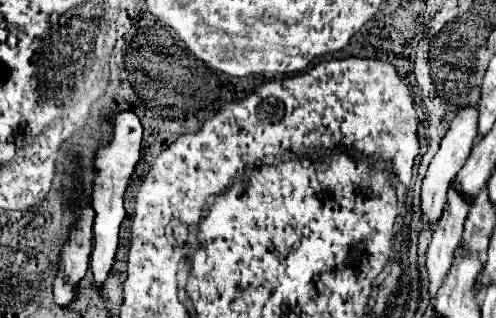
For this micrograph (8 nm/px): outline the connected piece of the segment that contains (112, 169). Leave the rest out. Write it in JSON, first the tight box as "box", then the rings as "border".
{"box":[90,111,142,285],"border":[[[132,111],[112,115],[110,121],[114,125],[114,137],[108,147],[98,149],[96,161],[94,161],[94,165],[98,169],[96,179],[94,179],[94,193],[92,193],[92,207],[96,211],[94,251],[92,251],[92,263],[90,263],[92,271],[94,271],[94,285],[104,283],[104,279],[114,263],[114,255],[116,255],[116,247],[118,247],[118,229],[120,229],[122,219],[126,217],[122,199],[124,199],[128,179],[134,171],[134,165],[140,159],[140,141],[142,141],[142,125]]]}

